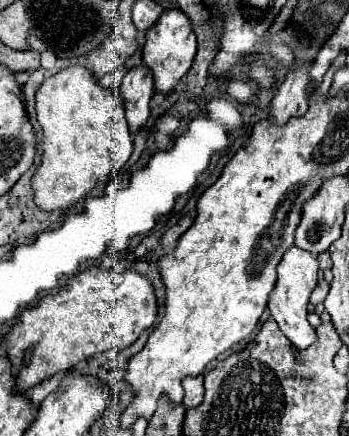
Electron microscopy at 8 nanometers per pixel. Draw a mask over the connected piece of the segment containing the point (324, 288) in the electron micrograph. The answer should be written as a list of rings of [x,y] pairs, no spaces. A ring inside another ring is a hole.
[[[319,280],[316,288],[313,290],[309,303],[316,306],[323,303],[329,292],[329,284],[325,280]]]

